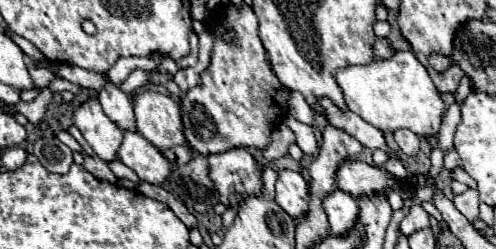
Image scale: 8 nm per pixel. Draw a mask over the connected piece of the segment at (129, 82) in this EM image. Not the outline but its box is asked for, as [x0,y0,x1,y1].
[121,70,149,94]

